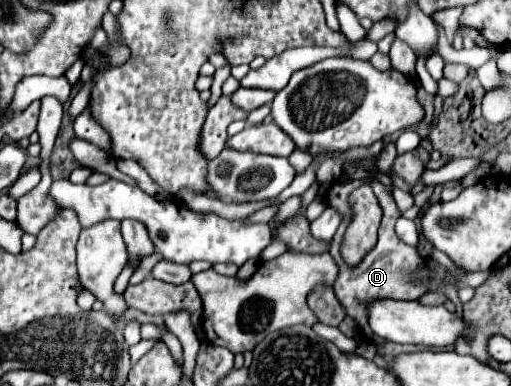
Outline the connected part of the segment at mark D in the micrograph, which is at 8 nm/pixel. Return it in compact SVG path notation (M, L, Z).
M347 178L335 180L335 182L329 186L327 198L325 198L325 200L327 200L327 206L335 208L335 210L341 214L341 218L343 218L343 222L341 222L341 226L339 226L337 234L333 236L331 246L329 246L329 254L333 256L333 260L335 260L337 266L339 266L339 276L337 276L337 280L335 280L335 284L333 284L333 290L335 290L337 298L339 298L339 302L343 304L343 308L347 310L347 316L351 316L353 320L357 320L357 324L359 324L359 328L361 328L361 334L363 334L369 342L381 344L381 342L385 342L385 340L375 338L373 332L369 332L367 308L365 308L365 304L367 304L369 300L373 300L373 298L417 300L419 296L423 296L423 294L427 292L427 286L423 286L421 282L411 282L409 276L407 276L407 270L413 270L413 268L421 266L421 264L423 264L423 258L419 256L417 248L407 246L407 244L401 242L399 236L395 234L395 220L401 216L401 214L399 214L399 208L397 208L397 204L395 204L393 196L387 194L385 186L383 186L379 180L373 180L371 188L373 188L373 192L375 192L375 196L377 196L377 200L379 200L379 206L383 208L383 220L381 220L381 226L379 226L379 242L377 242L377 246L365 256L365 260L363 260L359 266L349 268L347 264L343 264L343 260L341 260L341 256L339 256L339 244L341 244L341 238L343 238L345 228L347 228L349 222L351 222L351 208L349 208L349 204L347 204L347 196L349 196L357 186L359 186L359 182L353 182L353 180L347 180Z

